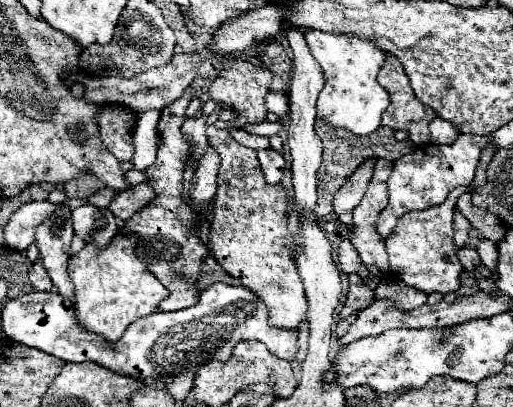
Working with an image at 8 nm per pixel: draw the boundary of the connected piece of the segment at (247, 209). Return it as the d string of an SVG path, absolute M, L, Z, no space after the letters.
M210 125L206 135L208 143L220 155L216 205L206 245L212 257L238 285L250 289L266 303L268 325L298 331L306 319L308 301L296 269L296 259L292 257L294 239L288 231L288 191L282 183L268 185L256 161L256 153L234 141L226 129Z

